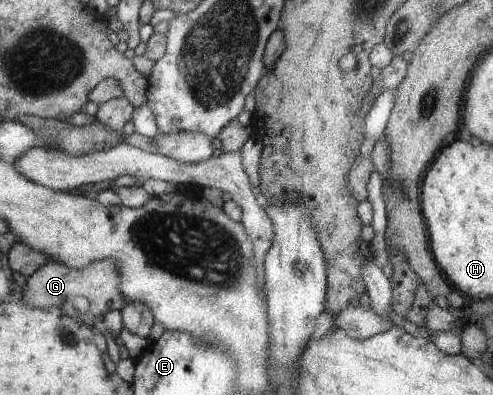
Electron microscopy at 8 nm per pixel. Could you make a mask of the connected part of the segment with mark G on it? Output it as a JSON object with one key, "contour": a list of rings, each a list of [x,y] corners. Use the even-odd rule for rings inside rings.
{"contour":[[[112,259],[96,261],[90,267],[84,269],[70,269],[64,263],[45,263],[44,267],[38,268],[32,276],[28,278],[24,287],[22,301],[31,308],[62,308],[75,320],[78,319],[88,325],[100,325],[101,317],[112,310],[121,310],[127,301],[120,295],[119,277],[116,273],[116,265]],[[76,297],[86,297],[89,301],[89,310],[85,313],[78,312],[72,306],[72,301]]]}

